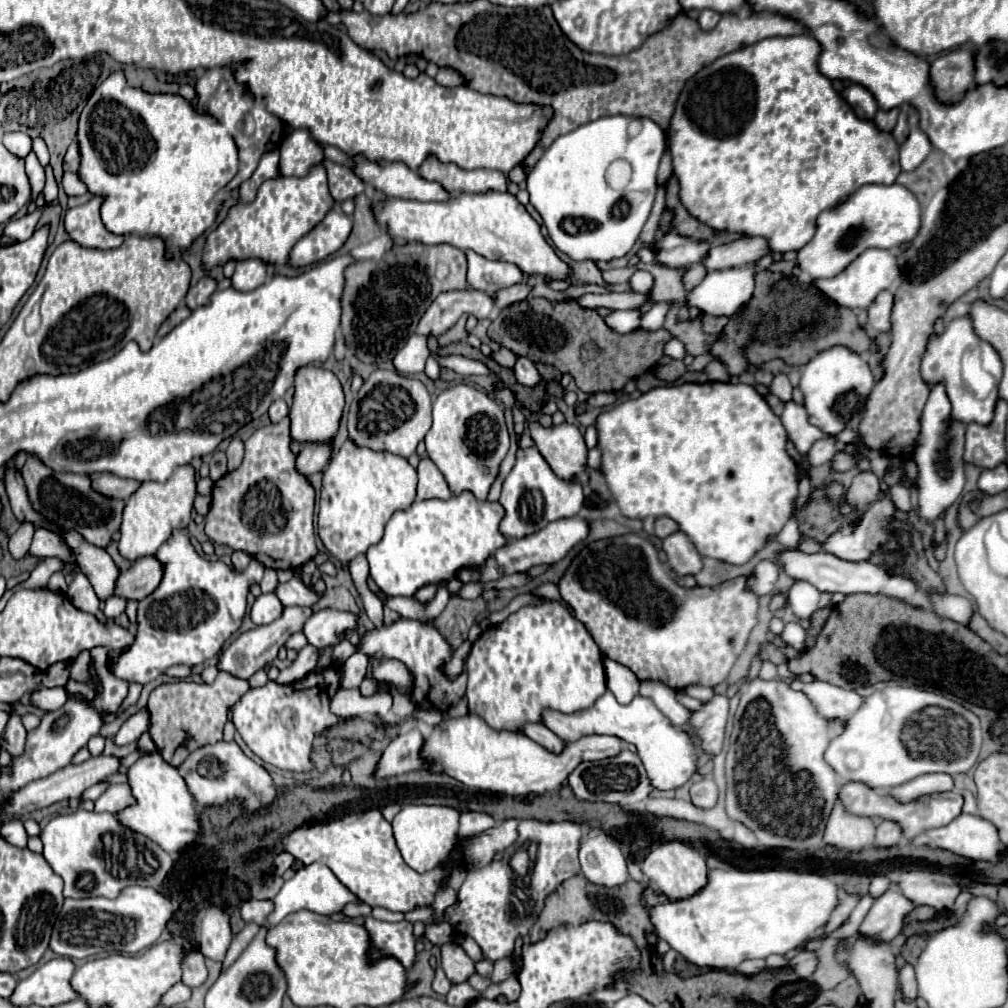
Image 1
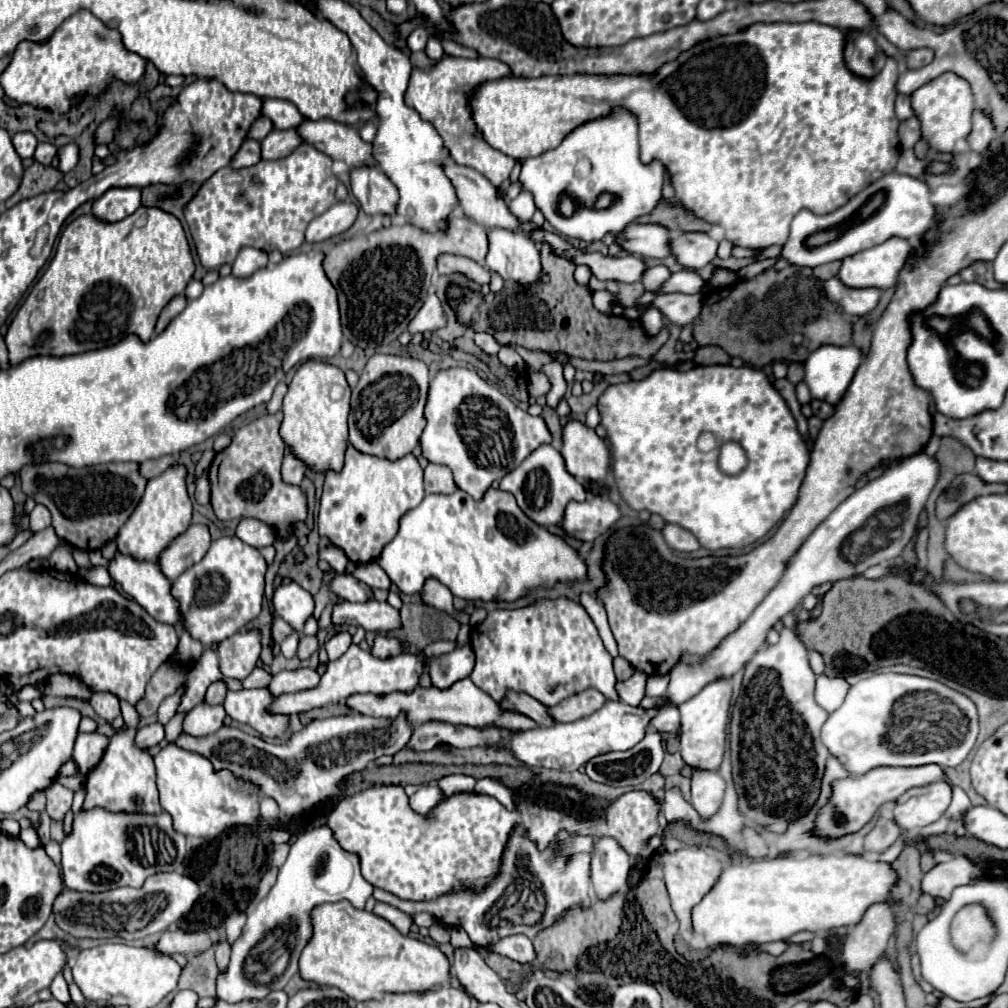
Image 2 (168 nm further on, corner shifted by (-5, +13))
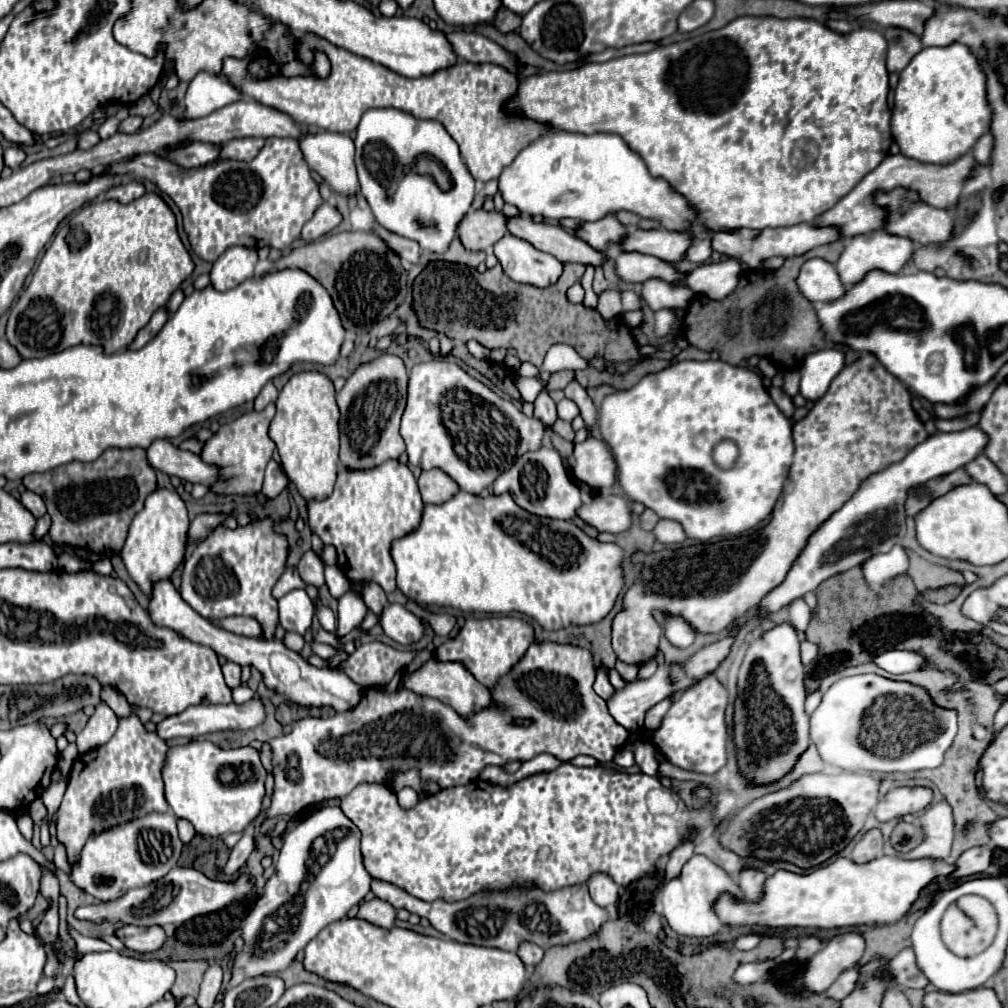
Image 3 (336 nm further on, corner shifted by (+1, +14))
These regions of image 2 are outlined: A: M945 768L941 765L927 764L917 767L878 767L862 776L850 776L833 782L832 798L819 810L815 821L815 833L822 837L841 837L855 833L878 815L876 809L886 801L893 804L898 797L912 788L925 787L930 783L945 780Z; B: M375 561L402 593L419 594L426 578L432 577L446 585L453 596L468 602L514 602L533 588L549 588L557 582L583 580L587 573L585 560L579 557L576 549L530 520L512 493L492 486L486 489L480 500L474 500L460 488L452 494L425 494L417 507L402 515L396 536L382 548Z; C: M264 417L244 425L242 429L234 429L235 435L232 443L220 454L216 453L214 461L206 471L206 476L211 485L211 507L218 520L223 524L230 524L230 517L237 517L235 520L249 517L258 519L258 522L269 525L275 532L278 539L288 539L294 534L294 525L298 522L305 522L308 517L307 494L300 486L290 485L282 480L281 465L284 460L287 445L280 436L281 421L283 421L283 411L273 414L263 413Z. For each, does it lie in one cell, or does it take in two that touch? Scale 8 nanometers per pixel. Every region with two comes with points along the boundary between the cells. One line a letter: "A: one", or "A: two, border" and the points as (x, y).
A: one
B: one
C: one

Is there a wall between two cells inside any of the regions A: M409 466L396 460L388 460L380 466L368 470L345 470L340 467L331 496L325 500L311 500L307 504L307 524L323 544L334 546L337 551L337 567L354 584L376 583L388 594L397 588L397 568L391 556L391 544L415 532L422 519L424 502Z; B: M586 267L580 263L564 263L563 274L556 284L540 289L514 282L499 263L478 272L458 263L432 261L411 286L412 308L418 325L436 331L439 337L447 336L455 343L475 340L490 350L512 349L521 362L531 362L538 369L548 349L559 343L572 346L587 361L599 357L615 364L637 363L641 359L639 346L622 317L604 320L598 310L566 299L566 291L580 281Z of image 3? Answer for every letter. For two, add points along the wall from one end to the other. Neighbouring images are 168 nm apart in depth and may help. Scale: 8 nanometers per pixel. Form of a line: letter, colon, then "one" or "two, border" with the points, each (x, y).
A: one
B: one

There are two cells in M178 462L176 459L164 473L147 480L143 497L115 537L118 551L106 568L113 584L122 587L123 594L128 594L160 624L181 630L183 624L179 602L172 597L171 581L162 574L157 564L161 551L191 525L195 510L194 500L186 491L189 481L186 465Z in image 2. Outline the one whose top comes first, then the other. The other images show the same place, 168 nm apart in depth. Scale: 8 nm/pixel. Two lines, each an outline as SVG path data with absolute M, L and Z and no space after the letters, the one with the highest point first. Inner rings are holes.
M176 459L164 473L147 480L143 497L115 537L118 551L142 561L157 562L161 551L191 525L194 500L186 491L189 481L186 465L178 462Z
M116 551L114 557L108 561L107 571L113 584L122 587L122 593L128 594L142 609L148 612L160 624L172 625L177 630L183 629L182 615L179 614L179 602L171 594L171 581L160 571L157 562L142 561L133 555L125 555Z

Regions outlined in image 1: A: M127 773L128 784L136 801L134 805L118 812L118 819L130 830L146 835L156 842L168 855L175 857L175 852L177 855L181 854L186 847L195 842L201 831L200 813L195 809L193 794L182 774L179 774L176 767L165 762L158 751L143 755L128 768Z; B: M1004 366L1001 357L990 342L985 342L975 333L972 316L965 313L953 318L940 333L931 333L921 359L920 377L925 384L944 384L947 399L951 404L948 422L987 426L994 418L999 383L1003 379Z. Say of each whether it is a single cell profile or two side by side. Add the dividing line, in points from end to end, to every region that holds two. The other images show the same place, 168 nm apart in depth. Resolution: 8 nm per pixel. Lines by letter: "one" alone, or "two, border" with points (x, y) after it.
A: one
B: one

